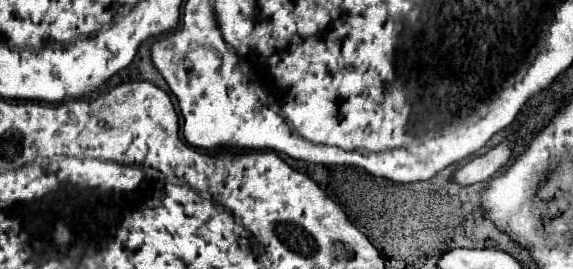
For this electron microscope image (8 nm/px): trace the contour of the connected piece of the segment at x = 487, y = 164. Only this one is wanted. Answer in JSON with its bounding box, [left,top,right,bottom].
[456,141,512,185]

